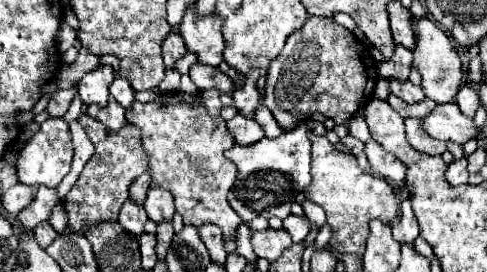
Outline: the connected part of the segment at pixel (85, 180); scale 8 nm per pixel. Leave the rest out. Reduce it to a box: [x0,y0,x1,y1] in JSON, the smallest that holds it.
[64,113,146,233]

